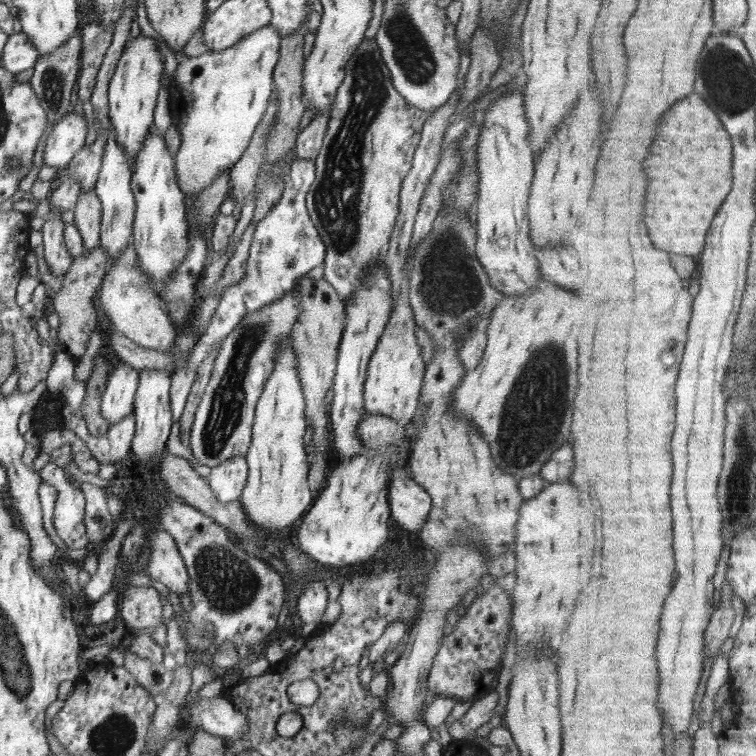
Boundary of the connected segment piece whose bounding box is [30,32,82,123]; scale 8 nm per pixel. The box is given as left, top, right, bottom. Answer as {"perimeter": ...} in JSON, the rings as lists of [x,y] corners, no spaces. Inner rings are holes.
{"perimeter":[[[78,33],[69,38],[64,46],[60,46],[56,52],[39,56],[31,78],[31,86],[38,96],[50,122],[57,123],[74,107],[75,89],[79,75],[79,56],[81,53],[82,40]]]}

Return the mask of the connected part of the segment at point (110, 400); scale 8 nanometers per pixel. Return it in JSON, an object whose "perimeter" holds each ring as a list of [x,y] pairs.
{"perimeter":[[[118,359],[112,366],[102,395],[100,410],[111,426],[133,414],[138,388],[138,371]]]}

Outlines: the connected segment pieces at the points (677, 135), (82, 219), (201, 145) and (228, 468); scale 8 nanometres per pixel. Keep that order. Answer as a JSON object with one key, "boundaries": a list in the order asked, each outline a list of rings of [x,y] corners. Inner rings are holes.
{"boundaries":[[[[696,92],[666,112],[654,154],[646,160],[650,176],[646,220],[658,248],[689,256],[705,252],[716,217],[734,193],[734,164],[732,134],[702,94]]],[[[95,190],[78,196],[74,223],[81,235],[85,253],[95,250],[101,244],[101,209]]],[[[268,24],[224,50],[209,51],[196,57],[187,56],[184,50],[176,52],[175,57],[179,63],[170,86],[170,98],[178,116],[174,123],[180,126],[181,144],[178,153],[174,155],[174,172],[183,195],[200,195],[206,186],[214,182],[214,178],[231,170],[250,144],[252,134],[262,122],[270,96],[275,90],[272,73],[279,58],[280,40],[278,30]]],[[[238,456],[226,459],[211,470],[208,478],[213,496],[223,503],[240,500],[248,477],[246,457]]]]}

